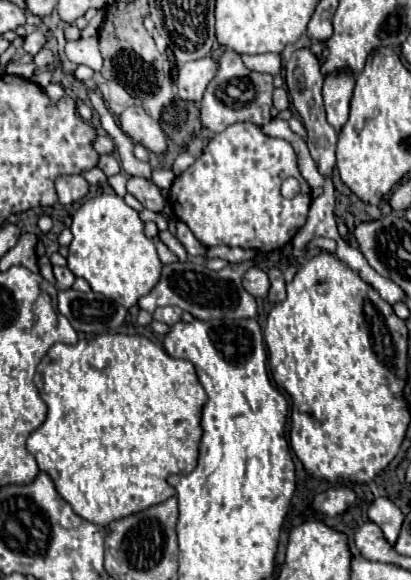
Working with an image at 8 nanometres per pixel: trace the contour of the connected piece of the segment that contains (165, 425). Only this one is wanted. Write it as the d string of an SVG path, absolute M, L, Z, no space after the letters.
M99 334L87 337L86 340L80 340L74 346L68 344L54 344L46 356L42 358L42 362L36 368L36 374L41 378L35 378L34 383L38 388L42 400L48 406L48 416L44 420L44 424L34 430L28 440L26 440L26 448L28 452L36 458L38 468L44 470L46 474L50 474L50 478L56 484L58 494L70 502L70 506L76 510L76 514L80 514L82 518L86 518L88 522L100 524L100 526L108 526L112 520L118 518L126 518L128 514L136 514L148 506L160 504L164 500L168 500L170 496L174 496L174 488L166 482L170 474L180 472L180 462L182 462L182 446L186 442L186 472L192 472L198 464L198 444L202 438L202 406L206 404L206 392L196 376L196 370L192 366L192 362L188 360L178 360L166 354L166 350L160 344L154 344L152 340L148 340L146 336L134 334Z

